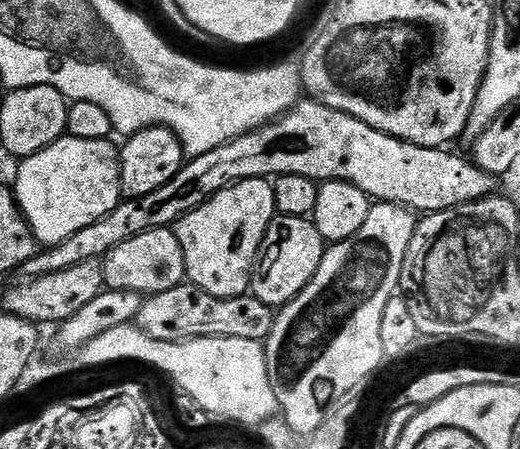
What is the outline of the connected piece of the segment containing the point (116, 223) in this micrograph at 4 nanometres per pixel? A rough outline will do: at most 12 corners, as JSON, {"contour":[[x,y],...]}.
{"contour":[[302,97],[183,162],[148,197],[24,261],[103,260],[233,183],[351,183],[415,213],[486,199],[499,176]]}

